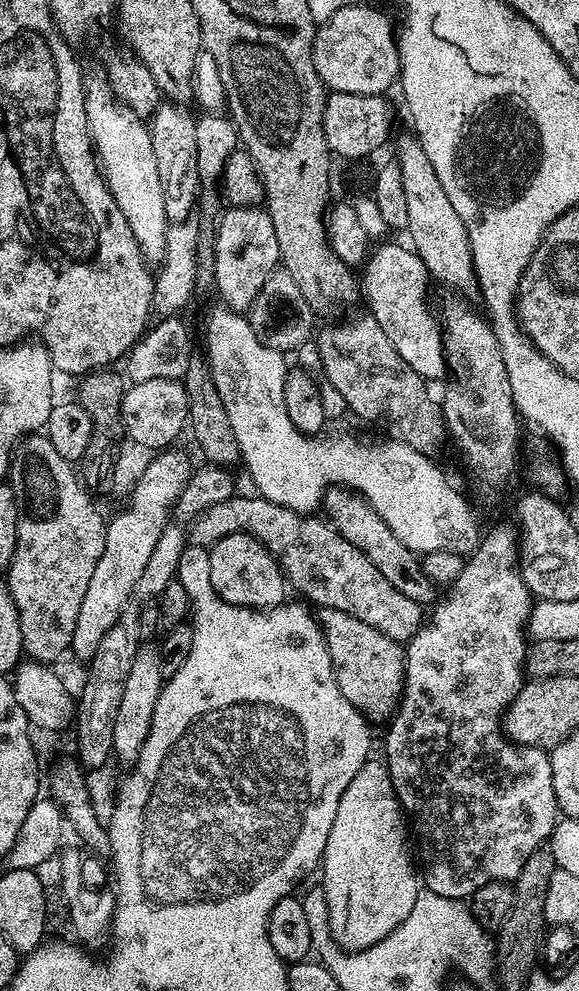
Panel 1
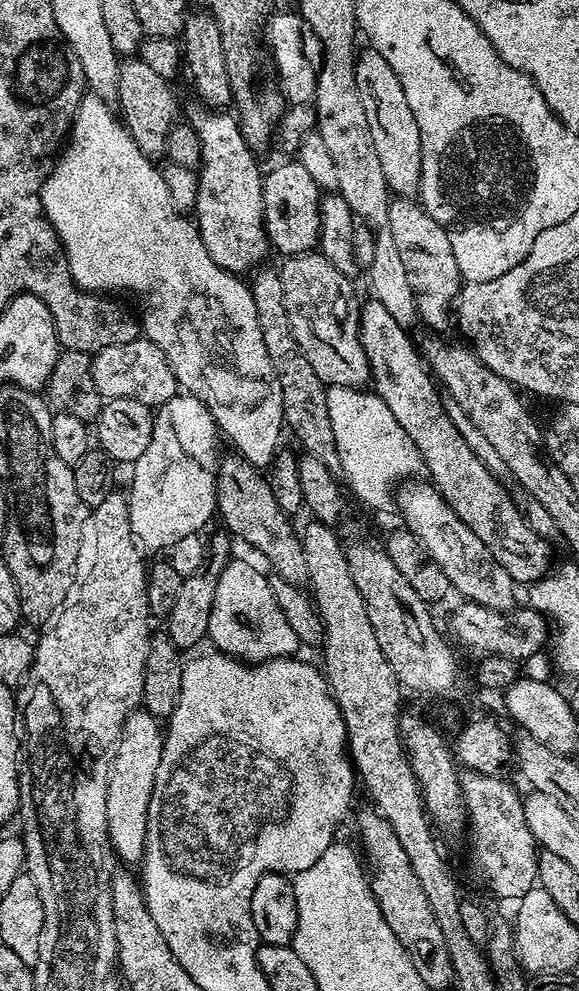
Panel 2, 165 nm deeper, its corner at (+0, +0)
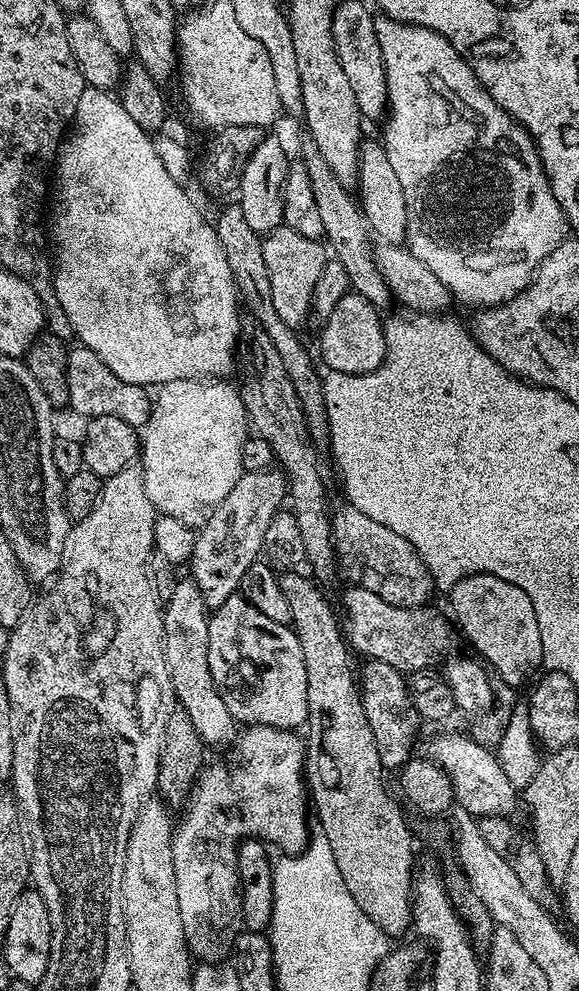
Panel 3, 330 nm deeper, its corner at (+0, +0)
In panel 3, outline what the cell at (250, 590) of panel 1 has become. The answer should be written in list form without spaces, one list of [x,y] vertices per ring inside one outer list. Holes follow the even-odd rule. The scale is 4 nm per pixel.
[[[237,594],[211,609],[208,633],[210,674],[233,721],[289,730],[307,721],[306,662],[302,662],[302,646],[288,624],[266,618],[244,595]]]

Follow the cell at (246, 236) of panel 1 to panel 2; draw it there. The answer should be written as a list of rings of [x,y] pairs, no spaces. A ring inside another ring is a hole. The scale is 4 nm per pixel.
[[[195,102],[188,108],[187,123],[198,134],[200,143],[200,167],[196,177],[196,206],[194,209],[194,223],[200,230],[200,237],[210,250],[210,258],[218,262],[227,272],[237,274],[251,273],[265,263],[270,253],[268,235],[264,229],[264,203],[262,190],[264,176],[256,165],[253,149],[249,148],[246,138],[240,129],[240,121],[231,111],[213,110],[203,102]]]

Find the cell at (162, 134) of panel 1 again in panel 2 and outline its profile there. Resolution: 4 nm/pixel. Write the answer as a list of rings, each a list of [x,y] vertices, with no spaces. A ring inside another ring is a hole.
[[[128,58],[120,65],[118,74],[118,94],[115,101],[120,104],[118,116],[134,142],[138,142],[138,150],[146,154],[149,160],[156,162],[163,157],[166,146],[166,134],[170,134],[173,124],[177,123],[176,96],[172,93],[173,85],[162,74],[150,70],[146,62],[139,58]]]

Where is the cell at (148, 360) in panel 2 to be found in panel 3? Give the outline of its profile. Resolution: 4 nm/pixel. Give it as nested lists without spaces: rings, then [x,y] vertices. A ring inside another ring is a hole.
[[[76,346],[68,353],[68,404],[83,418],[117,416],[131,428],[143,429],[152,413],[152,400],[143,387],[118,378],[94,350]]]

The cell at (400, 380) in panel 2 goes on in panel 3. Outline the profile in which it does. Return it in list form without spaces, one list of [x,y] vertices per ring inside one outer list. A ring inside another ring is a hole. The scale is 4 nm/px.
[[[349,291],[344,296],[330,316],[322,321],[324,328],[320,332],[320,356],[324,359],[328,372],[342,374],[366,374],[374,371],[386,354],[386,338],[384,337],[384,323],[379,316],[377,305],[357,292]]]

